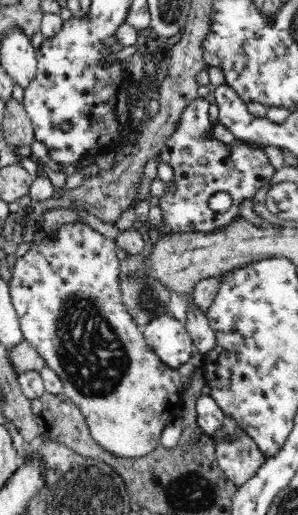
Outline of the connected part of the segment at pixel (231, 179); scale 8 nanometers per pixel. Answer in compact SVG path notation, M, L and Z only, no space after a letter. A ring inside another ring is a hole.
M195 98L180 115L181 125L171 135L160 151L160 161L169 163L174 169L175 192L165 192L159 205L162 217L171 233L189 233L195 231L215 231L225 227L231 219L237 217L237 206L243 199L253 199L253 195L269 184L276 172L269 164L268 151L250 143L234 142L229 145L221 141L209 141L204 134L214 127L209 119L209 101ZM225 192L231 195L233 205L225 213L215 213L209 209L209 199L215 193Z

